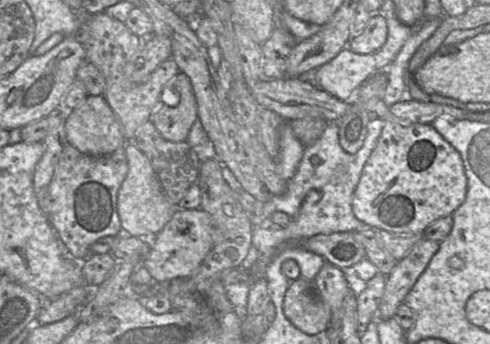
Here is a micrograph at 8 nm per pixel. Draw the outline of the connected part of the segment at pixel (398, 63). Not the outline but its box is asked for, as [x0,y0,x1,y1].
[381,18,441,106]

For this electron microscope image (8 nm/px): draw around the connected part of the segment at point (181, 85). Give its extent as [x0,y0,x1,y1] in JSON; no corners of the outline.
[150,73,197,142]

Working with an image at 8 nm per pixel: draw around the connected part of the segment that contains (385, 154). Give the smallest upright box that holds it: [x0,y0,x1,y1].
[352,121,467,234]

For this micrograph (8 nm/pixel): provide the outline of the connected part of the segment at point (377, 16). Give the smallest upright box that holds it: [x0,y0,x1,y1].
[343,12,387,54]

